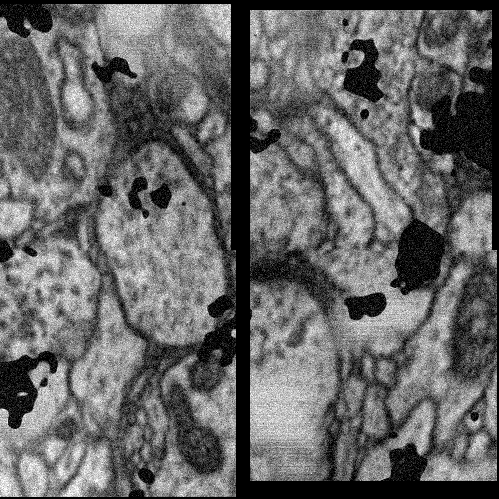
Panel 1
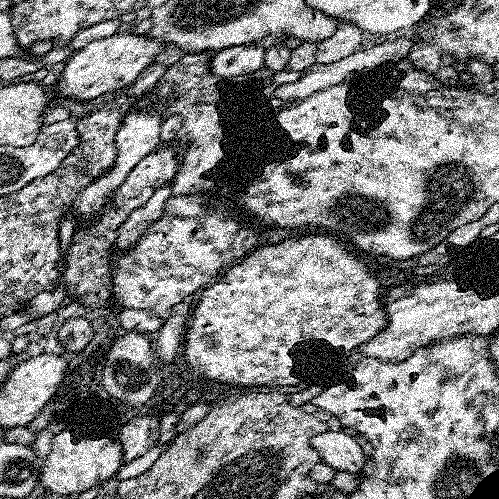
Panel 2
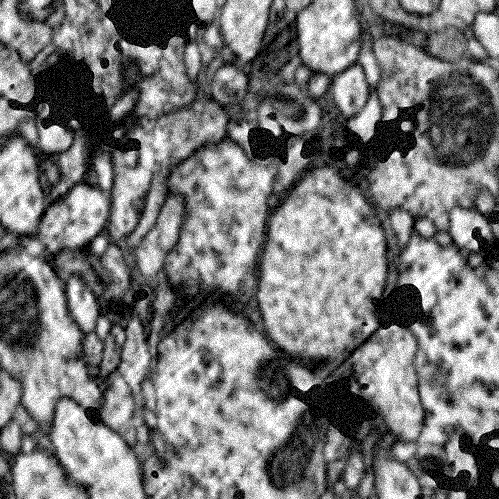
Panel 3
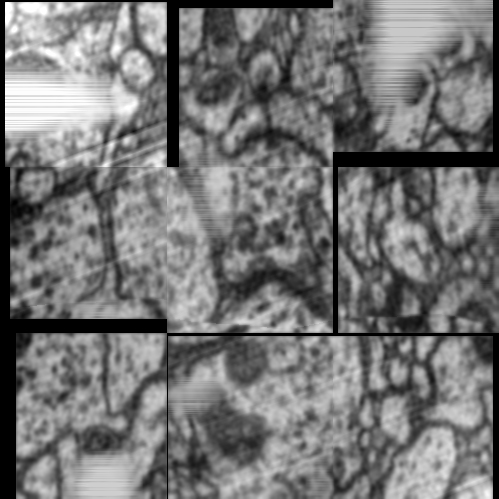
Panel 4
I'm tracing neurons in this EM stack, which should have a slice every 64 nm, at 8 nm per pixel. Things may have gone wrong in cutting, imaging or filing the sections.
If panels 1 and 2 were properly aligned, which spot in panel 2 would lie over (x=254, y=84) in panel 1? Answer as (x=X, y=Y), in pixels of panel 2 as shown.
(x=81, y=329)

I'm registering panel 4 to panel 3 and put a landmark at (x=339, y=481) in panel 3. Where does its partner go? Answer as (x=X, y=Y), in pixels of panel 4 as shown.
(x=178, y=456)

